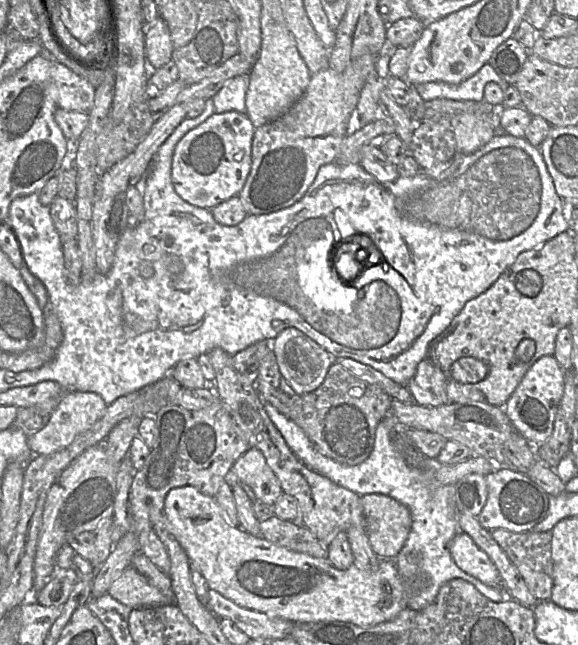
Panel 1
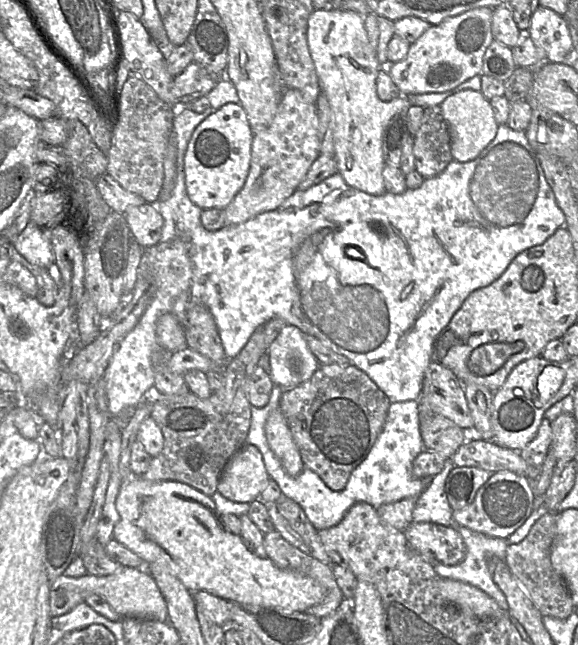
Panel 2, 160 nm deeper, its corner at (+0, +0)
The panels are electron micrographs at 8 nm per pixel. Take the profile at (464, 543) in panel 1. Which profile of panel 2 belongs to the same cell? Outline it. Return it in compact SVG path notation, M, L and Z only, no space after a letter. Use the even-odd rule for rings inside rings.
M412 522L403 533L409 546L433 566L456 565L466 556L464 540L455 525Z

